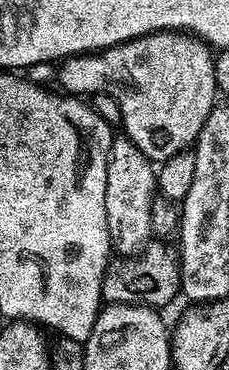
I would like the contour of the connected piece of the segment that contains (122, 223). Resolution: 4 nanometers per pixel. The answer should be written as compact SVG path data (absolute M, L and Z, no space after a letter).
M114 138L107 161L107 229L112 250L121 257L132 257L150 242L153 235L151 205L158 194L154 160L148 159L127 138Z

